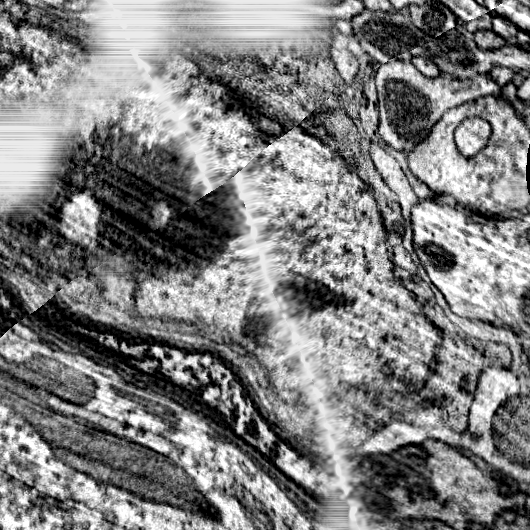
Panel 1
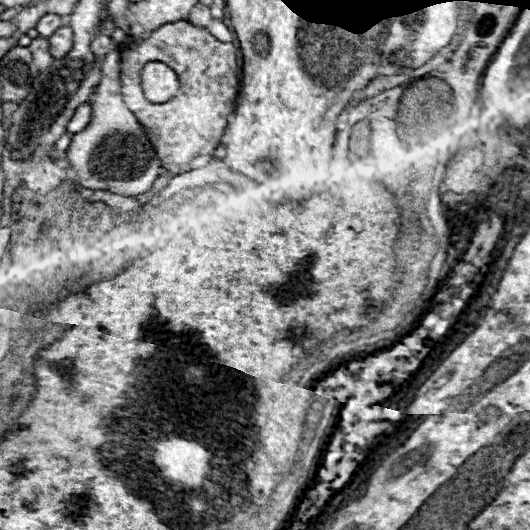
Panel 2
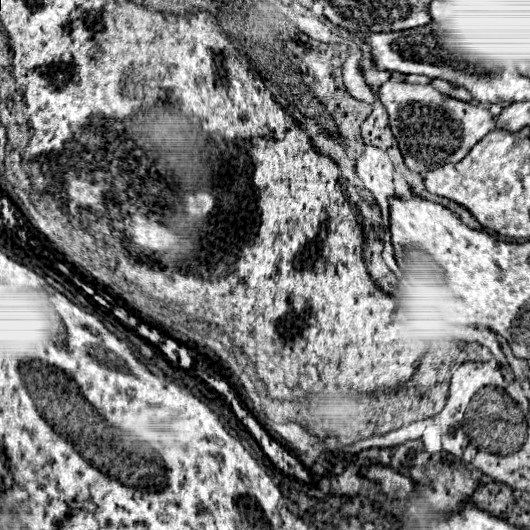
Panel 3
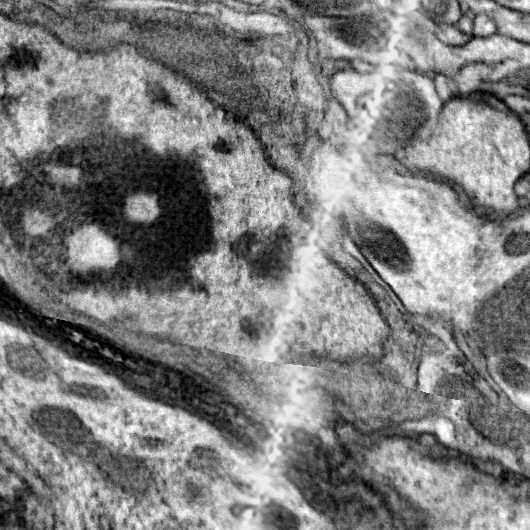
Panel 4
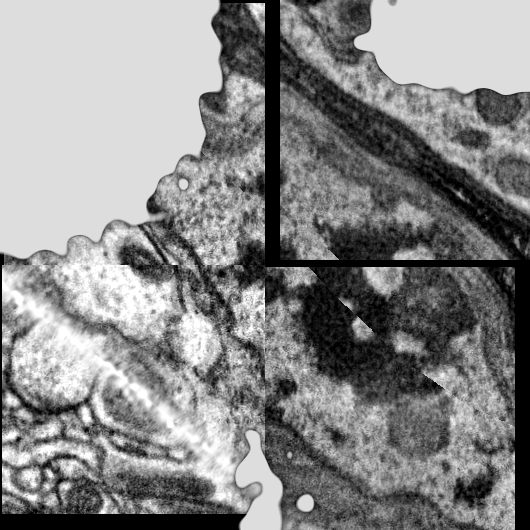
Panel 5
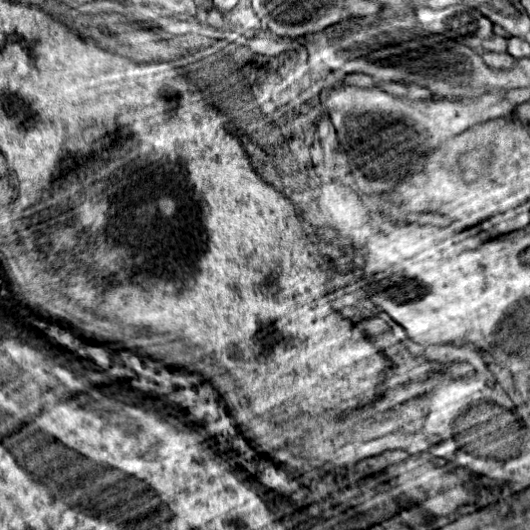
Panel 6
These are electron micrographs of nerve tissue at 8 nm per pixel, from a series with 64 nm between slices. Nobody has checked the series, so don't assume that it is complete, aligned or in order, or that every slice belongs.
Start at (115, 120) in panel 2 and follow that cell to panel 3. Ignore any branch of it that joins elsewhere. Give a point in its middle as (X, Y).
(432, 131)

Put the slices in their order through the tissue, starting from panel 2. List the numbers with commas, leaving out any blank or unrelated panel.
2, 1, 6, 3, 4, 5

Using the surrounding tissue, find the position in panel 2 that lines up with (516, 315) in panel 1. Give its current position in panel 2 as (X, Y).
(327, 103)

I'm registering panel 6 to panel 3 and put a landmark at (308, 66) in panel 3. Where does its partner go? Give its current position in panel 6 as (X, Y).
(258, 86)

